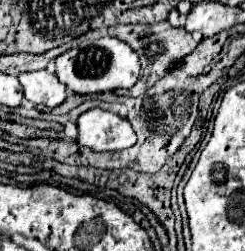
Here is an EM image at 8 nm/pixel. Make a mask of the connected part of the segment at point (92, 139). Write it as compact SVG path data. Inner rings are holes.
M94 107L78 117L78 143L92 151L120 151L136 143L136 133L128 119Z

